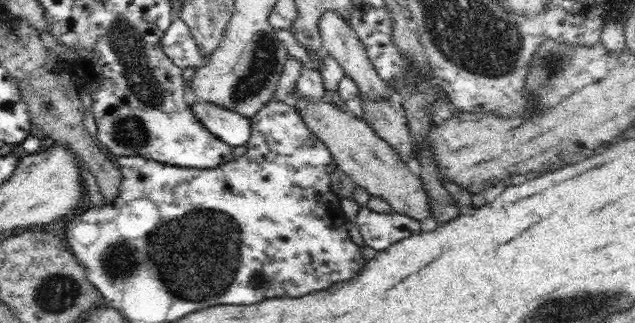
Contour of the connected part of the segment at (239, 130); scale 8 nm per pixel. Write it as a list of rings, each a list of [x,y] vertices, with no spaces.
[[[193,102],[189,104],[195,117],[209,132],[221,141],[234,146],[243,146],[250,138],[251,125],[249,117],[241,115],[212,102]]]

